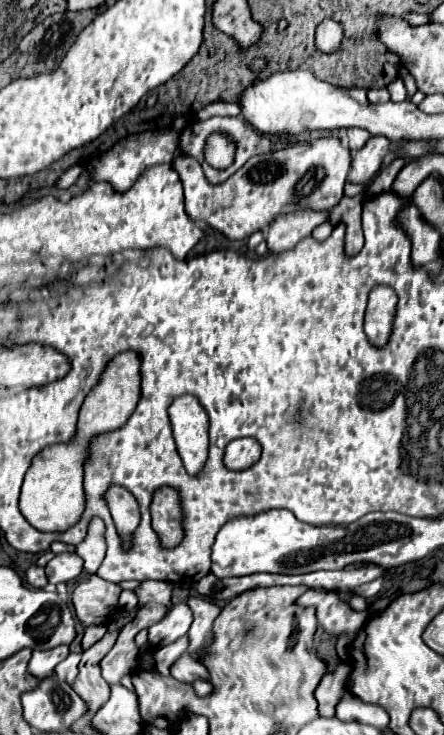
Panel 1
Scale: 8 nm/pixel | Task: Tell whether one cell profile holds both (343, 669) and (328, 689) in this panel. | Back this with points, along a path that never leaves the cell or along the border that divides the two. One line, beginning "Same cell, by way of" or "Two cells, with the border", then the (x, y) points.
Same cell, by way of (331, 690)

